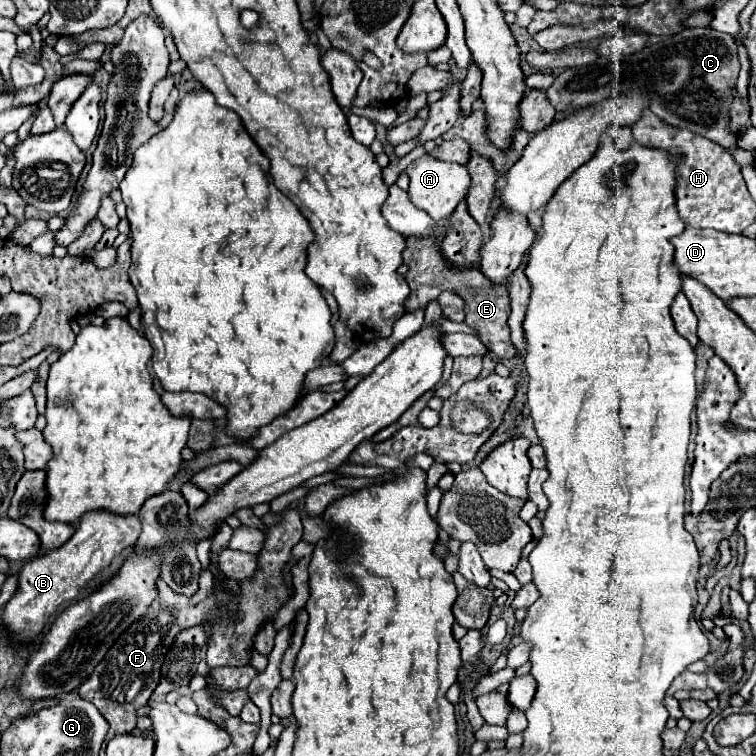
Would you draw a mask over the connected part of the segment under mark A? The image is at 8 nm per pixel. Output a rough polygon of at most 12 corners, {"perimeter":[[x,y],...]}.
{"perimeter":[[415,159],[407,195],[431,219],[449,217],[469,189],[467,167]]}

